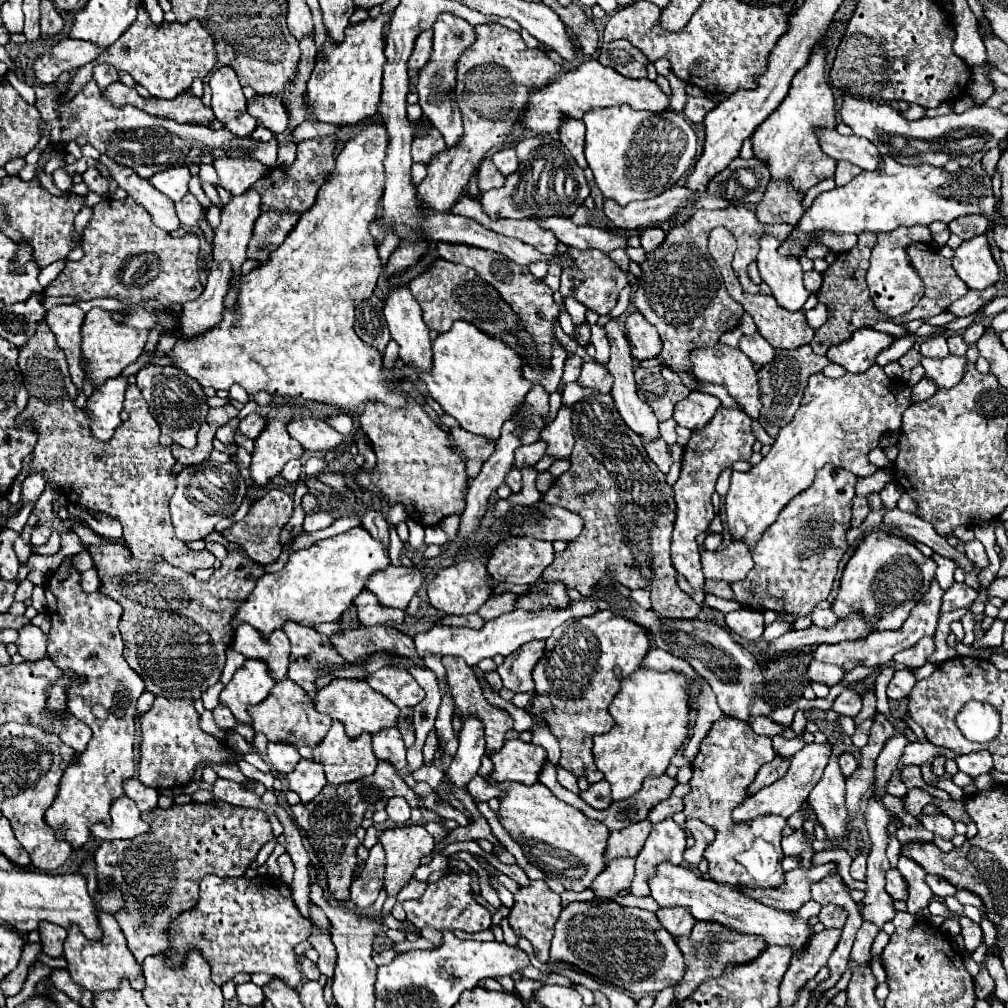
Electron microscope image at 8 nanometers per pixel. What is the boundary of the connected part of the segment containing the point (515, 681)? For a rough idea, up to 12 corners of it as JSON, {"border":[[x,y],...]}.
{"border":[[529,641],[497,667],[503,687],[533,693],[533,667],[545,641]]}

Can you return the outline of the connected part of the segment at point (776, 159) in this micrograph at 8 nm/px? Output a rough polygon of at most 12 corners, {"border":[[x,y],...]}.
{"border":[[817,47],[753,133],[771,181],[805,193],[835,175],[817,131],[835,101]]}

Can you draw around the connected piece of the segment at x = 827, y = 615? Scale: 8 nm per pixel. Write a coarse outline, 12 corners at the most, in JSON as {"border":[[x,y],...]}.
{"border":[[813,609],[817,627],[833,627],[837,617],[829,609]]}

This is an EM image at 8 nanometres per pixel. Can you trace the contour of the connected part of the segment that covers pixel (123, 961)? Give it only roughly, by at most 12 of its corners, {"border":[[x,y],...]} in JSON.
{"border":[[109,913],[101,941],[67,929],[65,959],[75,983],[99,993],[129,979],[143,991],[141,965]]}

